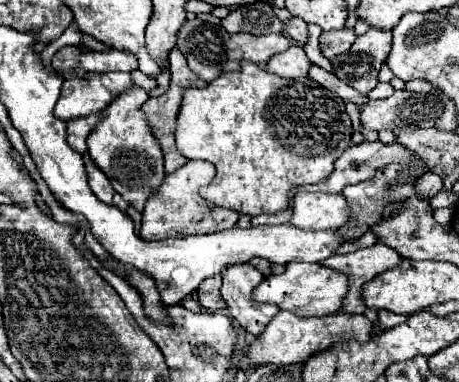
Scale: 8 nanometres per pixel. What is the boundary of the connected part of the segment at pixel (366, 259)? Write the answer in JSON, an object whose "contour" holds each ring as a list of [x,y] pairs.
{"contour":[[[376,242],[374,246],[368,246],[368,248],[360,248],[352,254],[344,254],[344,256],[334,254],[326,258],[322,266],[342,270],[350,278],[350,290],[346,292],[346,302],[342,302],[340,312],[362,314],[366,310],[360,298],[362,284],[372,280],[376,274],[390,270],[392,266],[398,266],[400,260],[402,260],[400,254],[382,242]]]}

